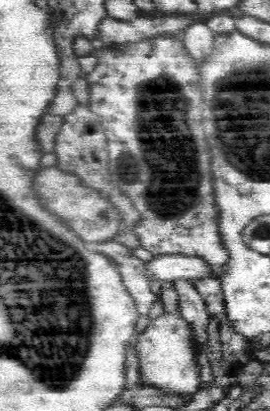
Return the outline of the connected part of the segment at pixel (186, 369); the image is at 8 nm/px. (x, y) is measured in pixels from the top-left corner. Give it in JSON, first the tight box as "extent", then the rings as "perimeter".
{"extent":[133,307,203,393],"perimeter":[[[179,307],[175,311],[163,313],[150,321],[146,330],[141,335],[136,335],[133,342],[136,345],[140,357],[140,372],[143,374],[144,380],[149,386],[157,386],[169,391],[177,393],[197,393],[202,388],[202,367],[200,364],[201,356],[203,356],[203,345],[198,337],[198,331],[192,327],[192,323],[183,317]]]}

